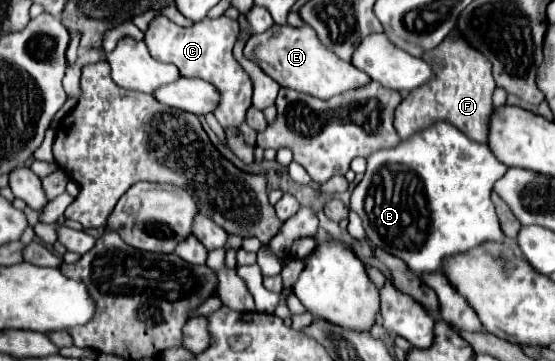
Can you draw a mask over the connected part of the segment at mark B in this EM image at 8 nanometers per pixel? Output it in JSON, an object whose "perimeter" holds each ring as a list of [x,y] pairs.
{"perimeter":[[[435,122],[435,126],[429,126],[423,134],[415,134],[415,138],[407,138],[407,142],[367,158],[367,172],[351,192],[349,208],[363,220],[363,228],[373,246],[401,258],[415,274],[435,272],[449,254],[467,252],[487,240],[505,240],[495,206],[489,198],[495,180],[505,172],[507,166],[491,154],[487,144],[471,142],[449,122]]]}

